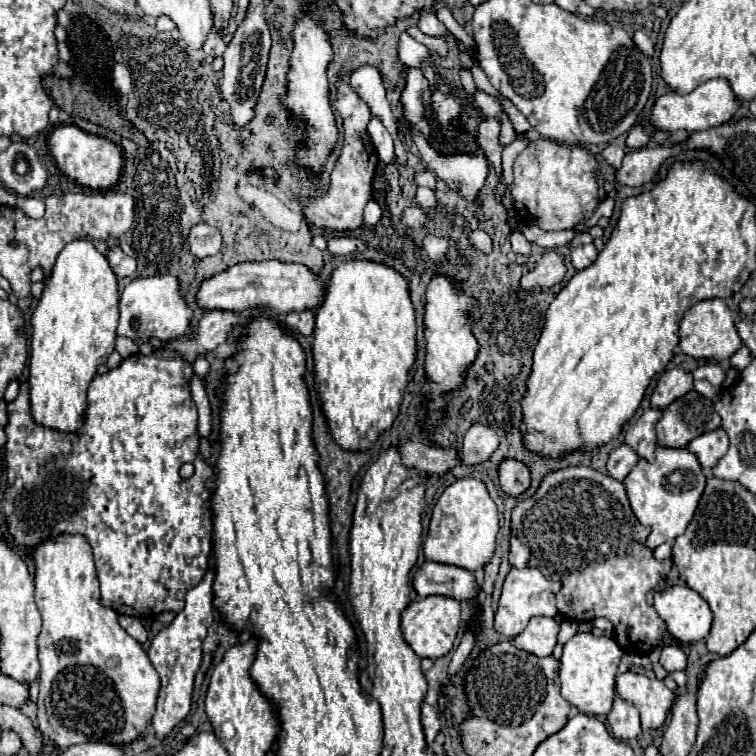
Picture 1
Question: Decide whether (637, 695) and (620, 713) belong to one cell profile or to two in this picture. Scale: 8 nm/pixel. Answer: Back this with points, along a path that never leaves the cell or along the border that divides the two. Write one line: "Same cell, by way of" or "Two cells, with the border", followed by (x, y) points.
Two cells, with the border (616, 695), (619, 695), (623, 700), (627, 700), (627, 702), (631, 702), (639, 710), (640, 725), (644, 731)

